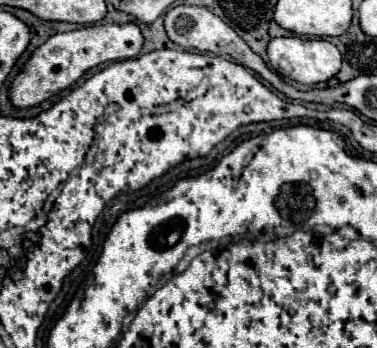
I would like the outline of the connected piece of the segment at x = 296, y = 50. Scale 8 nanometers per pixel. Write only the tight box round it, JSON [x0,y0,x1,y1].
[267,36,341,84]

